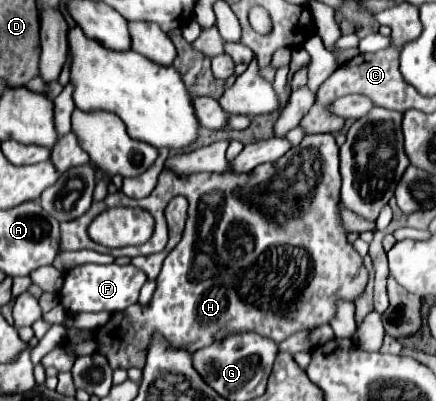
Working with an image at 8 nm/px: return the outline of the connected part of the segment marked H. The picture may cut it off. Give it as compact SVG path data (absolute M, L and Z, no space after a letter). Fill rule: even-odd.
M331 133L309 135L301 141L299 147L289 149L279 161L263 163L255 167L251 173L235 175L235 173L191 173L191 175L175 175L171 169L163 169L157 181L157 187L145 199L129 199L121 191L109 193L103 201L95 201L91 209L79 219L61 223L61 251L79 251L91 249L97 253L108 253L114 258L127 256L130 258L144 256L162 251L168 241L168 226L164 211L167 203L175 195L185 195L189 199L189 219L183 231L183 241L165 257L163 269L157 279L157 289L147 307L139 303L127 307L125 311L115 311L111 319L91 331L79 331L73 337L67 337L65 351L75 357L75 345L83 341L95 341L97 353L107 355L111 369L143 369L145 357L151 347L153 333L159 333L169 347L183 351L199 351L213 341L221 341L233 333L253 331L261 337L267 337L275 343L287 339L289 335L313 329L335 315L335 301L347 299L355 301L367 283L367 269L363 259L359 259L353 245L347 243L347 235L341 229L337 201L339 201L339 147ZM111 207L141 207L147 209L155 219L155 231L147 243L139 246L127 246L123 249L107 249L91 243L87 235L89 223L97 213L103 213Z

